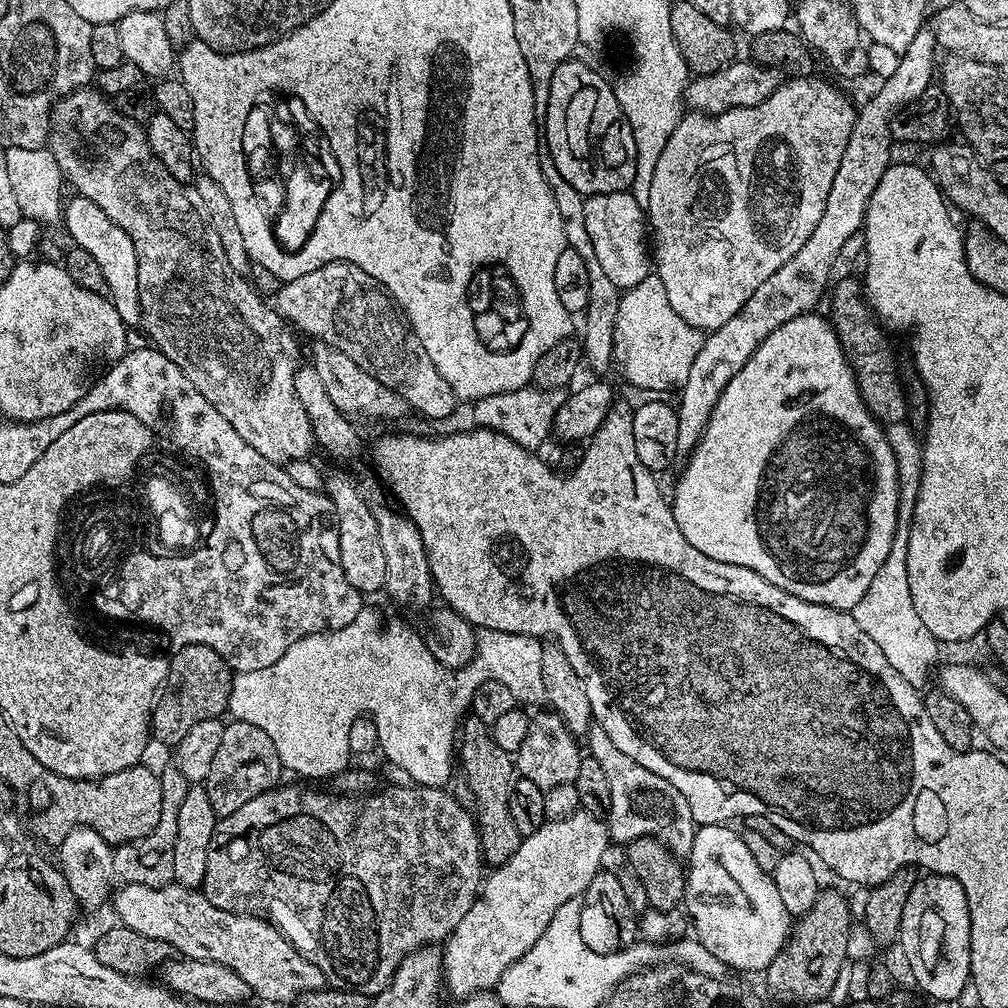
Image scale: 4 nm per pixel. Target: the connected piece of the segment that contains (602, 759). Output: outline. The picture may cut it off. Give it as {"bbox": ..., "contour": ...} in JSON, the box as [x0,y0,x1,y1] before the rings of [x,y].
{"bbox":[586,723,698,858],"contour":[[[593,723],[586,737],[587,751],[602,765],[606,779],[610,785],[610,810],[606,817],[608,835],[620,846],[626,846],[632,840],[643,836],[652,836],[660,840],[672,855],[677,858],[687,857],[692,849],[694,834],[698,827],[696,817],[690,810],[690,802],[686,802],[686,794],[666,782],[654,770],[646,770],[646,766],[638,766],[634,758],[622,754],[614,742],[610,742],[610,734],[602,730],[602,726]]]}

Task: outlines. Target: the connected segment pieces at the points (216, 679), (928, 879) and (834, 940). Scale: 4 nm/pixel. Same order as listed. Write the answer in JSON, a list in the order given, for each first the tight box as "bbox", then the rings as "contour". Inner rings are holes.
[{"bbox":[150,644,234,746],"contour":[[[191,644],[185,648],[176,648],[170,656],[170,667],[166,687],[162,695],[152,706],[150,736],[160,744],[175,746],[190,734],[198,722],[219,720],[227,713],[228,699],[232,689],[234,675],[228,663],[210,646]]]},{"bbox":[898,874,972,1000],"contour":[[[924,874],[917,879],[915,886],[910,890],[910,898],[906,898],[906,910],[902,910],[902,926],[898,937],[898,948],[904,951],[904,956],[908,959],[908,968],[912,971],[912,976],[916,979],[916,984],[928,996],[933,996],[936,1000],[956,1000],[963,994],[964,988],[969,987],[972,971],[970,970],[970,954],[972,953],[972,923],[970,922],[970,910],[966,902],[966,894],[958,882],[949,876],[937,876],[935,874]]]},{"bbox":[764,889,850,1002],"contour":[[[823,889],[813,906],[799,917],[788,940],[774,962],[764,971],[769,992],[780,1000],[805,1002],[827,999],[844,972],[844,960],[850,946],[850,906],[836,890]]]}]

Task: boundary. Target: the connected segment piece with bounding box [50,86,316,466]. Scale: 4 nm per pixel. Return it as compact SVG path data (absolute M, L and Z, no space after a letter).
M95 87L80 88L77 92L57 100L53 107L50 121L50 149L61 168L63 179L69 185L72 183L79 195L104 210L133 240L138 260L138 296L141 299L142 310L140 324L148 331L148 336L152 339L149 341L159 348L162 354L166 354L166 358L170 358L170 362L174 362L174 366L178 366L178 370L182 370L182 374L186 374L190 382L194 382L202 398L206 398L206 402L210 402L210 406L214 406L214 410L218 410L218 414L222 414L222 418L226 418L226 422L230 422L230 426L234 426L234 430L238 430L238 434L242 434L242 438L250 442L250 446L254 446L258 454L262 454L262 458L281 466L295 460L309 459L313 455L311 452L316 444L316 435L312 433L312 423L302 402L298 402L296 397L298 363L296 364L296 340L291 336L293 333L275 307L265 302L251 283L237 274L234 266L230 266L230 262L226 262L226 250L222 250L222 242L218 242L218 234L214 234L214 226L210 226L210 218L206 214L206 206L202 206L202 197L198 190L191 183L178 182L178 178L174 178L174 174L170 174L170 170L166 170L166 166L162 166L162 162L154 158L145 125L139 120L122 115L115 103Z

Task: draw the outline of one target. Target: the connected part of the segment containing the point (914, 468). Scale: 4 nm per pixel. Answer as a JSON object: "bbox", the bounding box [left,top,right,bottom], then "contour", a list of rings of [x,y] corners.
{"bbox":[850,423,941,685],"contour":[[[911,423],[890,424],[884,428],[886,438],[890,442],[890,450],[894,452],[896,473],[898,474],[898,522],[894,530],[894,546],[890,546],[890,554],[886,554],[886,562],[874,574],[866,594],[862,594],[862,602],[858,602],[850,611],[854,622],[862,626],[878,650],[886,654],[886,662],[906,678],[906,682],[919,685],[920,668],[928,668],[940,656],[941,645],[926,630],[922,618],[918,618],[918,610],[914,610],[914,598],[910,598],[910,582],[906,578],[906,546],[910,542],[910,526],[914,518],[914,506],[918,502],[918,490],[922,478],[922,444],[912,433]]]}

